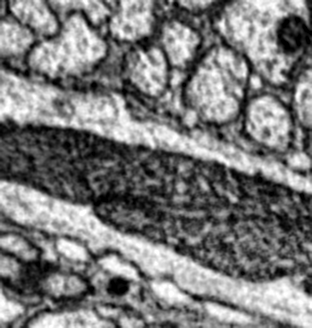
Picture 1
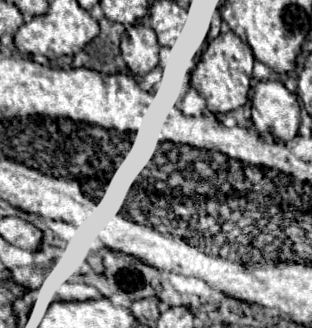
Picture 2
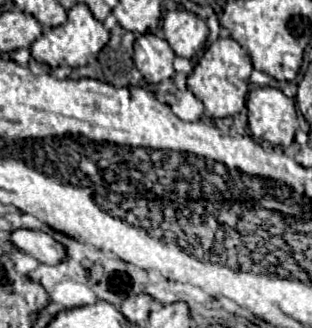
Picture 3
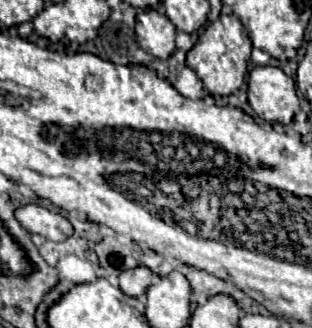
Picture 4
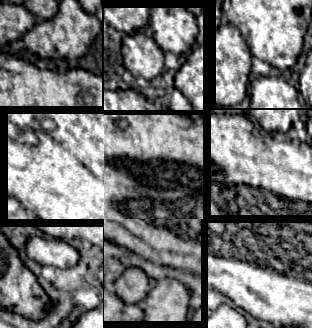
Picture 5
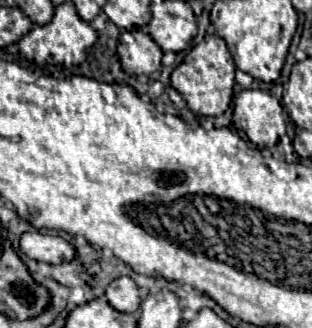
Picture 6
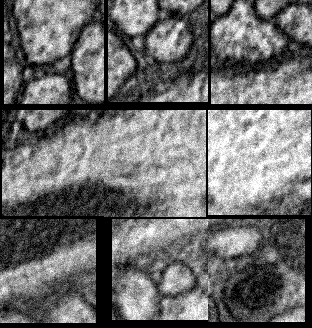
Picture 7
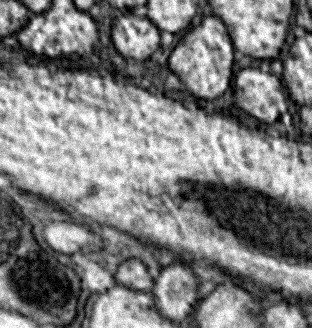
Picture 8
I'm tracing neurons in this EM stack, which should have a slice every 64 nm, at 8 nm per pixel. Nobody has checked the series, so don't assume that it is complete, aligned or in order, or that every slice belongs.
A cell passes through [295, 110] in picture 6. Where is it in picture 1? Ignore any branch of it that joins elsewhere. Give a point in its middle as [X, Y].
[311, 98]

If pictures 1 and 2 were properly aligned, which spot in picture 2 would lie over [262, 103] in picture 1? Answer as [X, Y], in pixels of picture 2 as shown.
[267, 91]

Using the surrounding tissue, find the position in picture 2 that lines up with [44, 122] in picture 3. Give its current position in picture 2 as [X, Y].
[32, 113]

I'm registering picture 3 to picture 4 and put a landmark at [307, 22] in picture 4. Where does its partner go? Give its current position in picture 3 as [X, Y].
[307, 43]

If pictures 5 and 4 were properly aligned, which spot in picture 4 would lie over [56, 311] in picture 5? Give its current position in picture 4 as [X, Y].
[56, 285]

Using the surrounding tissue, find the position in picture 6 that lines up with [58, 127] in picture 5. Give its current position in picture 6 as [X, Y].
[39, 124]

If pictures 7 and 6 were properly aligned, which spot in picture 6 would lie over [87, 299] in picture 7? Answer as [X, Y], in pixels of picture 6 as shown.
[197, 312]

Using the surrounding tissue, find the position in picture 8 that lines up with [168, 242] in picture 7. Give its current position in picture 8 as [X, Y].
[140, 239]

